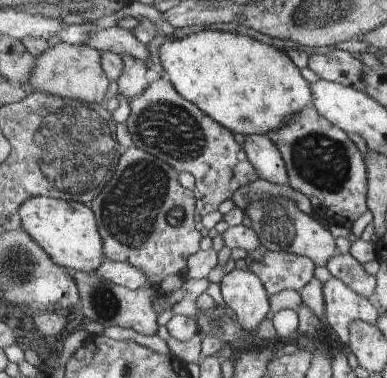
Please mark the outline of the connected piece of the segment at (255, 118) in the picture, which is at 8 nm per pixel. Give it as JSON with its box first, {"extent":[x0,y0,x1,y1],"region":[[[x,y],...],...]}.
{"extent":[159,29,315,136],"region":[[[205,29],[182,38],[167,37],[159,48],[159,58],[162,68],[180,95],[198,105],[232,133],[244,136],[258,133],[269,135],[270,131],[284,127],[292,119],[292,115],[300,114],[300,111],[314,104],[315,95],[312,93],[311,83],[304,79],[291,56],[284,50],[247,35]]]}

